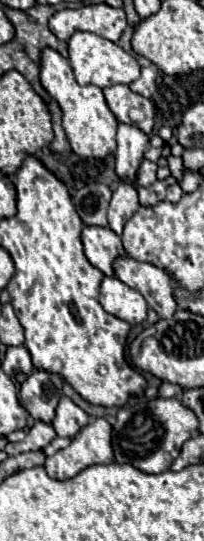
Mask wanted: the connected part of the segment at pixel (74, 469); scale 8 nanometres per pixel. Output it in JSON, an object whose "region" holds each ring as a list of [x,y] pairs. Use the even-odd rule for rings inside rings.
{"region":[[[96,418],[94,422],[86,424],[70,442],[70,446],[46,458],[44,468],[48,476],[56,480],[68,480],[88,466],[112,464],[114,454],[110,438],[112,426],[104,418]]]}

